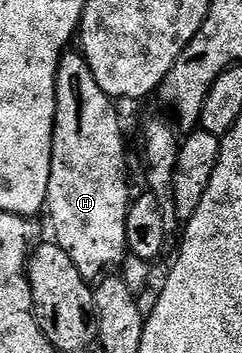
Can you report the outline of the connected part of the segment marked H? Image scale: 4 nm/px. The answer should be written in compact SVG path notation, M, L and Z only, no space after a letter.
M66 51L57 67L55 122L53 123L53 145L51 146L51 182L47 186L45 203L47 213L49 212L49 220L53 223L53 232L57 235L54 236L56 244L63 250L67 250L67 254L71 257L71 262L75 262L79 274L83 274L83 278L90 282L96 281L98 278L104 277L110 270L116 269L113 268L116 264L117 267L124 265L127 255L125 243L127 242L127 214L129 213L131 195L129 196L129 176L125 173L125 136L121 133L121 120L117 117L116 106L118 107L108 94L101 89L99 82L95 82L95 74L91 74L91 66L87 66L87 62L80 51Z

